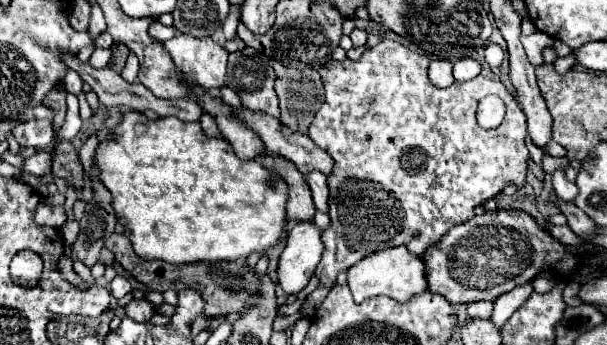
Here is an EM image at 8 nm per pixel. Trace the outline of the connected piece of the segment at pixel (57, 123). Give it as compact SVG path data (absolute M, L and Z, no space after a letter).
M62 86L54 88L54 90L44 98L44 104L46 104L48 108L54 108L54 110L56 110L56 116L54 116L52 124L54 124L54 130L58 132L58 128L60 128L62 122L64 122L64 114L66 114L66 90L64 90Z

